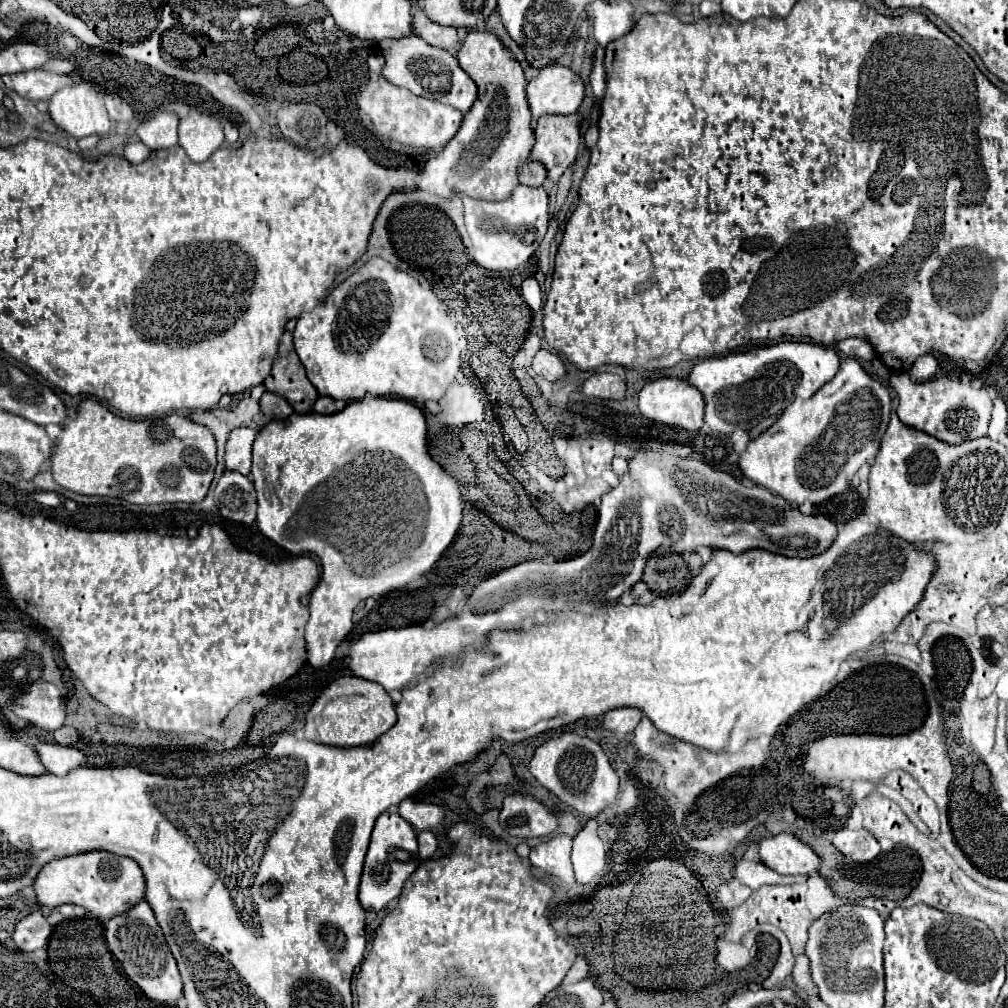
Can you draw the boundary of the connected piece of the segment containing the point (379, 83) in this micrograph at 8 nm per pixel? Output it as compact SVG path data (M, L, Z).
M379 76L377 80L369 78L355 98L357 110L363 126L377 130L383 138L395 140L399 144L419 148L419 150L439 150L443 148L459 130L463 114L451 106L445 106L433 98L417 98L411 92L393 86L389 80Z

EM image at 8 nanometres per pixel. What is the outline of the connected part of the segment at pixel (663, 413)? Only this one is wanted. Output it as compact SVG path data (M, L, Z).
M659 378L655 382L647 382L643 386L643 390L639 392L639 410L641 410L641 416L645 416L653 422L683 428L683 430L699 430L703 424L701 394L697 390L693 390L693 386L689 382L679 380L679 378Z

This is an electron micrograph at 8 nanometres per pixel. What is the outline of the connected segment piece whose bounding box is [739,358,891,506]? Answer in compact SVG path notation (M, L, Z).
M845 358L841 362L839 372L831 382L827 382L827 386L821 386L821 390L813 394L809 400L793 402L769 430L765 430L761 436L747 444L745 452L739 458L739 468L749 480L779 494L781 498L795 506L803 502L819 504L835 494L845 492L855 472L865 462L873 460L873 456L879 450L881 438L887 430L889 412L891 412L889 390L881 382L873 380L855 358Z

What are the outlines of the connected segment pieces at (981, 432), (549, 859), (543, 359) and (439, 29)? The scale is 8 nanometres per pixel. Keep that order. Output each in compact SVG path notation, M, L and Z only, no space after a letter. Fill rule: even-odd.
M893 374L891 386L899 396L897 416L903 424L927 432L931 436L939 436L939 440L949 444L959 444L959 438L979 438L987 434L987 424L991 418L991 398L987 390L973 388L971 384L963 384L949 378L937 378L929 382L911 382L909 374Z
M555 836L545 842L539 842L537 846L531 848L529 860L535 868L541 872L555 876L563 886L573 886L575 884L575 874L571 866L571 836Z
M539 350L531 362L531 368L537 378L545 378L549 382L561 380L565 376L565 366L561 358L549 350Z
M413 2L411 12L413 12L413 34L415 36L425 40L429 46L435 46L435 48L441 48L441 50L449 50L449 52L455 50L455 46L459 44L455 28L439 26L439 24L431 22L421 12L421 6L417 2Z

